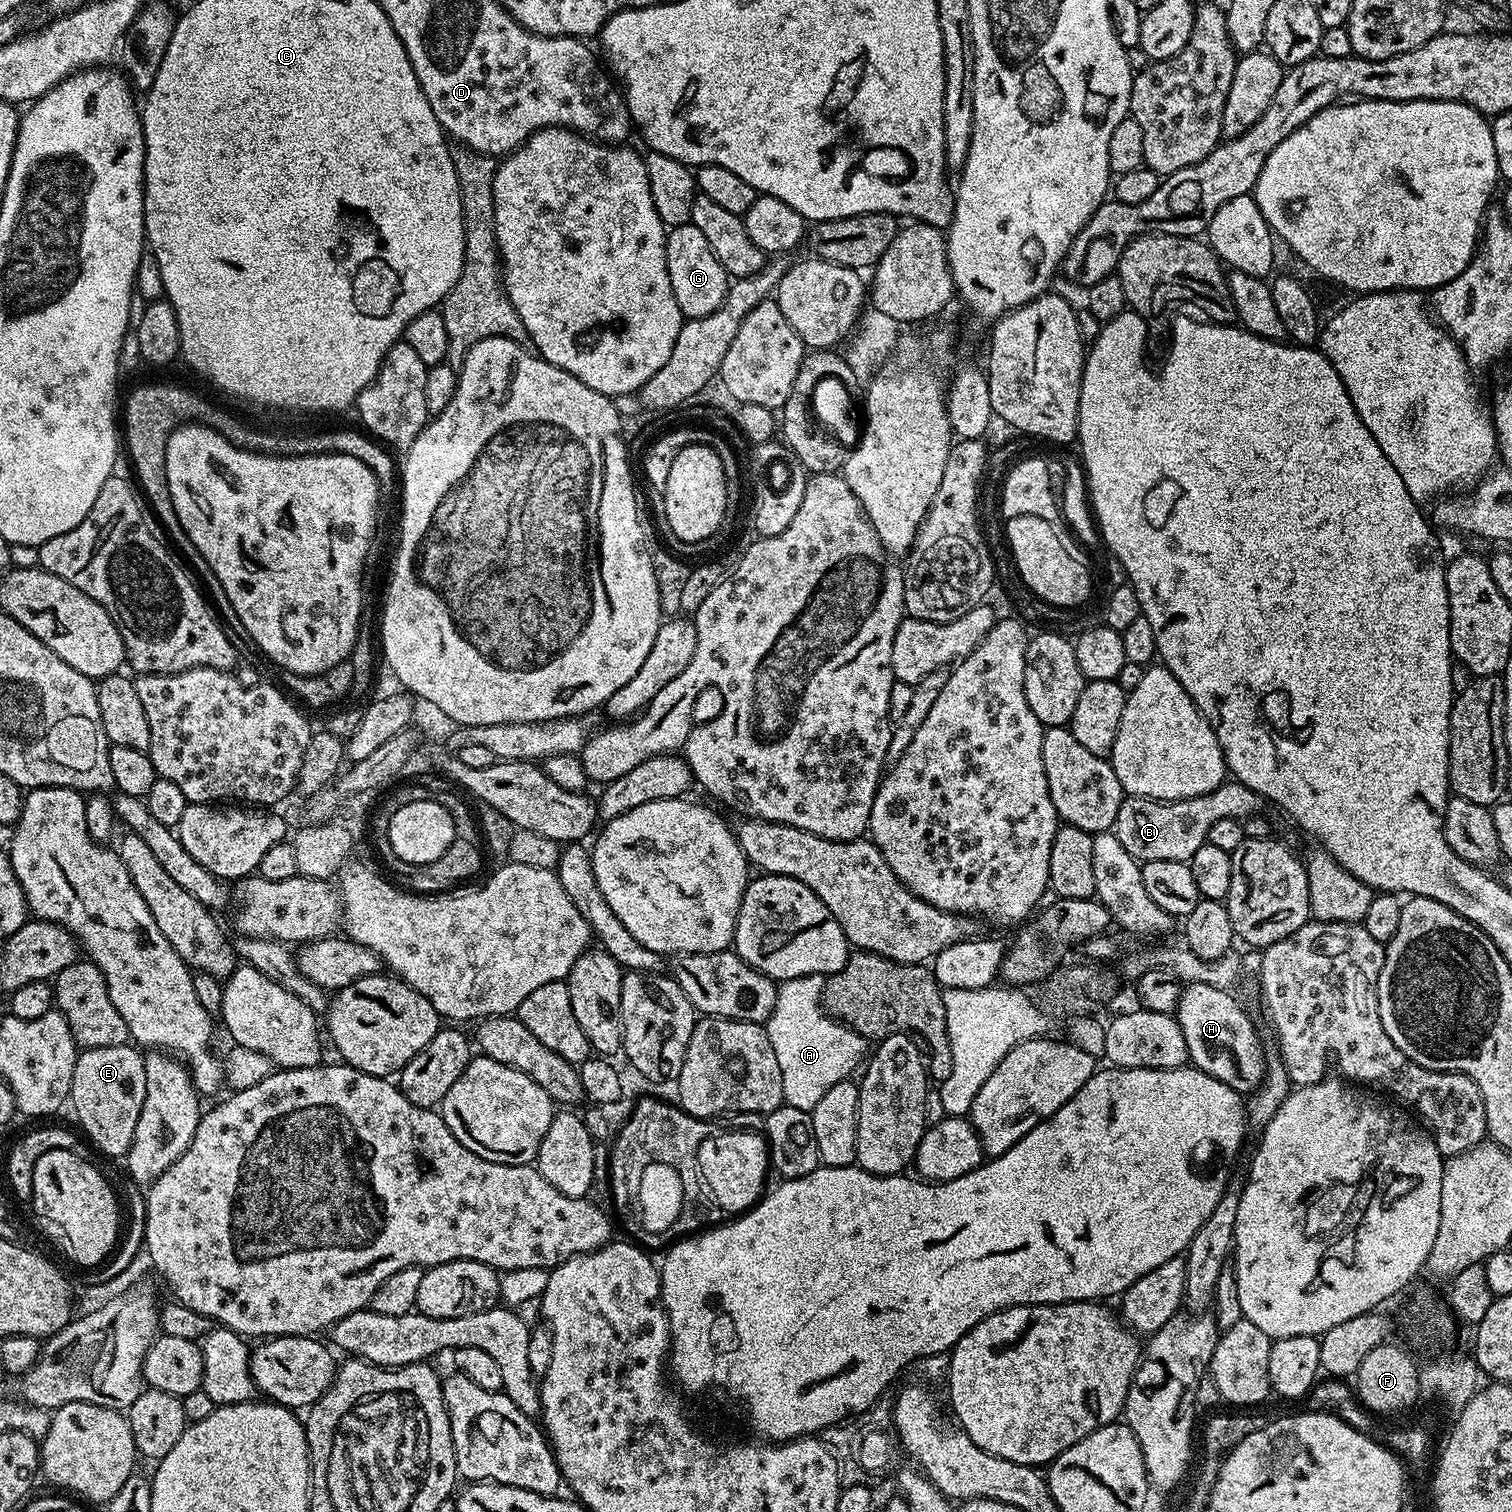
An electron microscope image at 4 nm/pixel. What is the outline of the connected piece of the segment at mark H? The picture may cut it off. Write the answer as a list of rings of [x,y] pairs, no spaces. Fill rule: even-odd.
[[[1190,984],[1185,987],[1174,1013],[1178,1026],[1182,1026],[1182,1035],[1186,1038],[1186,1050],[1191,1067],[1210,1074],[1210,1078],[1218,1078],[1218,1082],[1226,1082],[1235,1092],[1251,1094],[1264,1080],[1266,1067],[1266,1051],[1260,1045],[1260,1036],[1248,1017],[1248,1012],[1232,997],[1229,990],[1218,990],[1218,986]]]

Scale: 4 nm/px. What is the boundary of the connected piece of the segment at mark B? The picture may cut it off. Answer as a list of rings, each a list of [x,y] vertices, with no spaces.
[[[1235,778],[1206,794],[1185,800],[1151,800],[1145,796],[1125,795],[1114,831],[1118,842],[1122,842],[1122,846],[1126,846],[1136,860],[1188,862],[1198,846],[1208,843],[1210,826],[1227,816],[1244,818],[1259,813],[1260,804],[1262,797]]]

